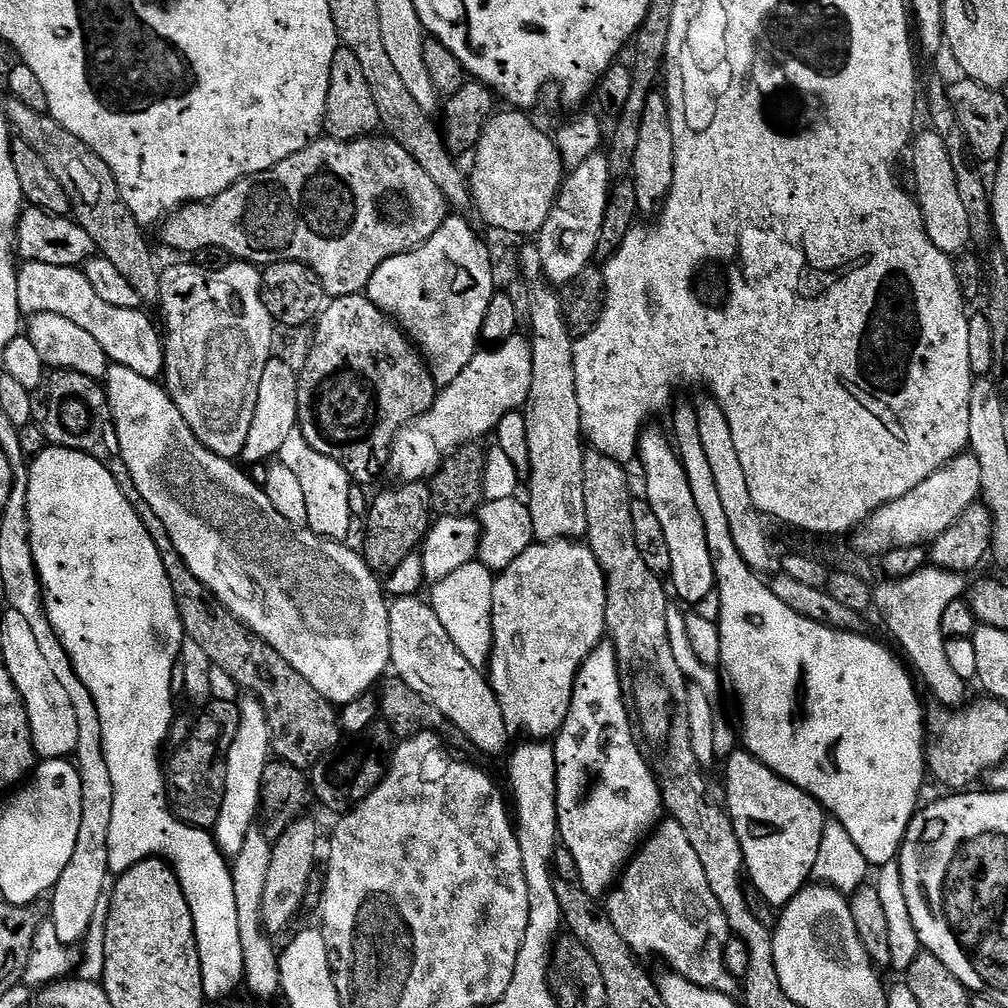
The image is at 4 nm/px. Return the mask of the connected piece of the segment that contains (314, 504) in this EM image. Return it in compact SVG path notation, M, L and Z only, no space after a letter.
M299 430L294 431L286 437L286 443L282 445L278 457L279 463L290 466L290 471L298 478L302 485L302 491L306 497L306 518L309 532L318 534L327 540L347 541L348 535L352 532L352 477L334 462L334 458L326 458L326 454L318 454L310 442Z

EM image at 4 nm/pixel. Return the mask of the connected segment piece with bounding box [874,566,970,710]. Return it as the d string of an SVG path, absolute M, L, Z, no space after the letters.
M925 566L913 576L888 578L885 584L876 584L874 604L880 607L880 616L888 627L888 632L900 643L899 651L910 661L915 675L936 695L939 705L953 710L968 696L969 681L963 680L954 670L950 659L950 648L942 631L942 614L950 602L961 599L966 592L965 577L959 572L948 572L945 568Z

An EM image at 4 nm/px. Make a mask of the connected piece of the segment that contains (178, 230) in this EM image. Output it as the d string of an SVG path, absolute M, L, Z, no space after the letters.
M317 138L306 145L298 154L290 154L290 158L278 162L278 166L234 182L234 186L222 190L222 194L218 194L214 199L199 200L193 204L184 204L177 208L163 221L162 227L159 229L159 231L161 230L160 240L166 247L173 248L174 251L188 252L188 254L194 254L198 250L206 250L206 246L219 246L222 251L228 253L233 261L257 266L277 264L283 260L297 260L310 266L314 270L314 274L318 274L325 293L329 297L361 295L367 289L374 270L378 270L378 266L382 266L382 262L386 262L403 252L414 250L419 244L425 244L434 234L434 230L438 230L438 226L442 226L442 222L450 214L450 205L447 198L442 194L442 190L438 190L438 186L434 186L434 178L430 178L430 174L426 174L426 170L422 170L422 166L414 157L406 150L402 150L402 146L397 140L391 138L376 139L333 140L331 138Z

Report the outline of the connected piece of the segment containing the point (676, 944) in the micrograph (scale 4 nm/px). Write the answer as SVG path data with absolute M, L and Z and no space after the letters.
M671 818L661 819L648 839L640 845L635 856L628 861L622 875L617 879L613 889L606 897L606 911L610 922L614 922L614 930L626 938L637 957L645 958L651 952L657 952L671 971L677 976L686 978L691 984L721 992L735 997L738 992L738 981L726 970L724 955L726 942L730 938L728 919L718 906L718 898L710 890L710 882L706 882L706 870L702 870L702 862L694 846L690 846L690 838L686 838L686 830L678 826Z

